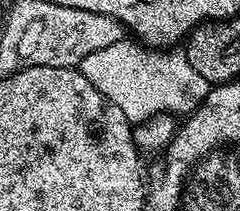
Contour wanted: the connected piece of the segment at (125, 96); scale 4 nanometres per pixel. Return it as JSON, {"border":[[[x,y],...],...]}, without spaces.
{"border":[[[129,38],[115,42],[115,46],[95,50],[95,54],[87,54],[79,70],[87,82],[99,90],[99,94],[115,102],[115,106],[127,114],[129,123],[134,126],[141,125],[152,116],[193,112],[201,107],[211,87],[209,80],[191,66],[184,51],[158,50]]]}

